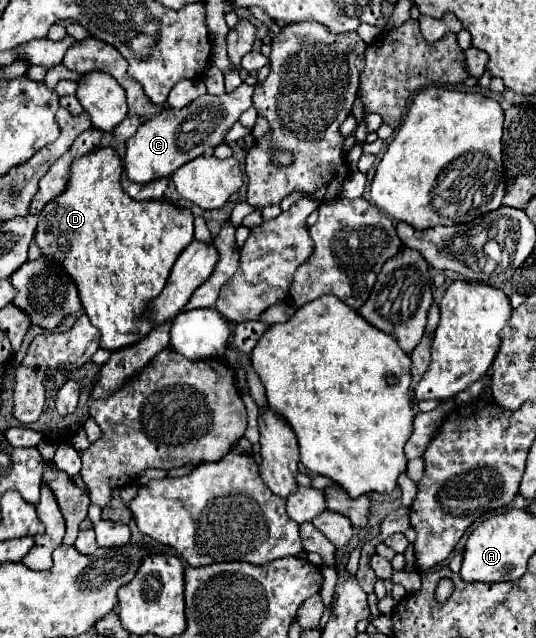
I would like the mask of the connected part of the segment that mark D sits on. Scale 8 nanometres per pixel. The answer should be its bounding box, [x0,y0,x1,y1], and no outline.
[35,147,193,351]

